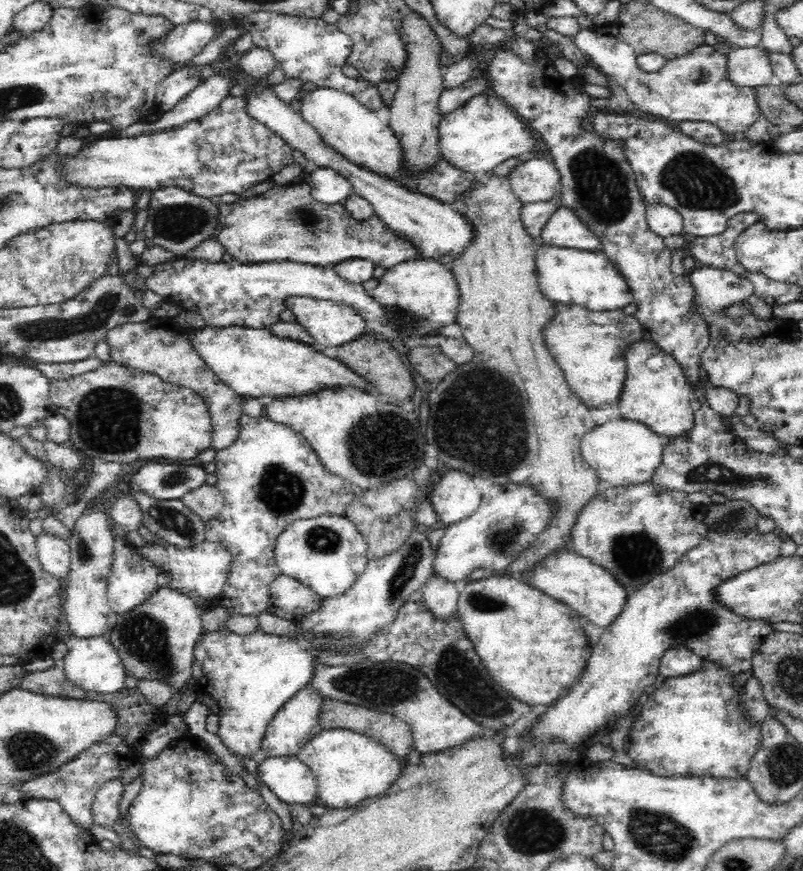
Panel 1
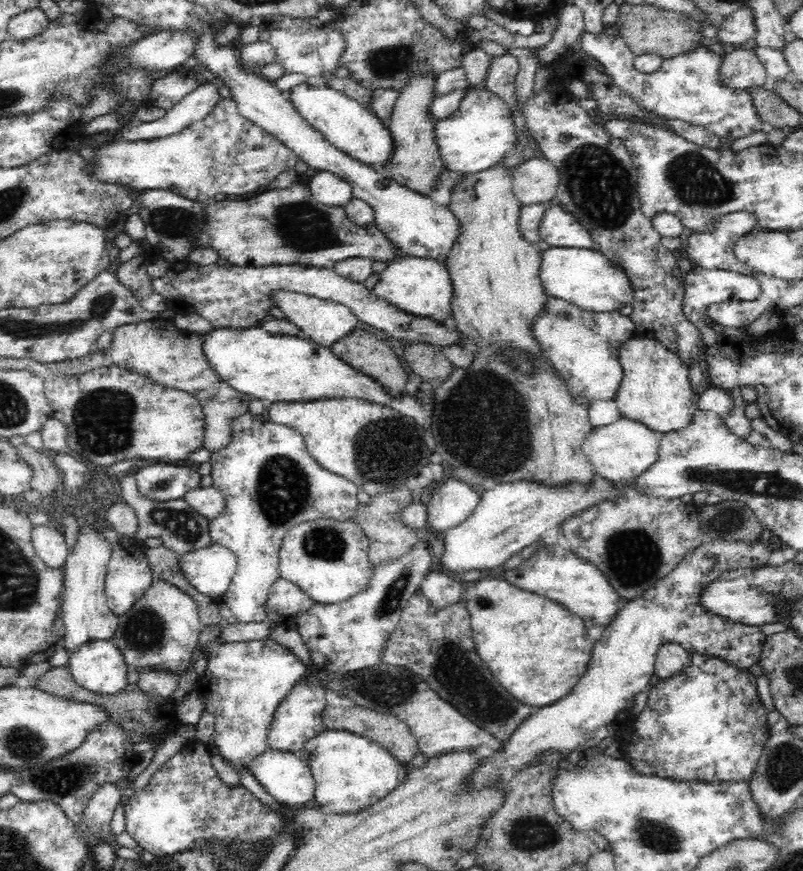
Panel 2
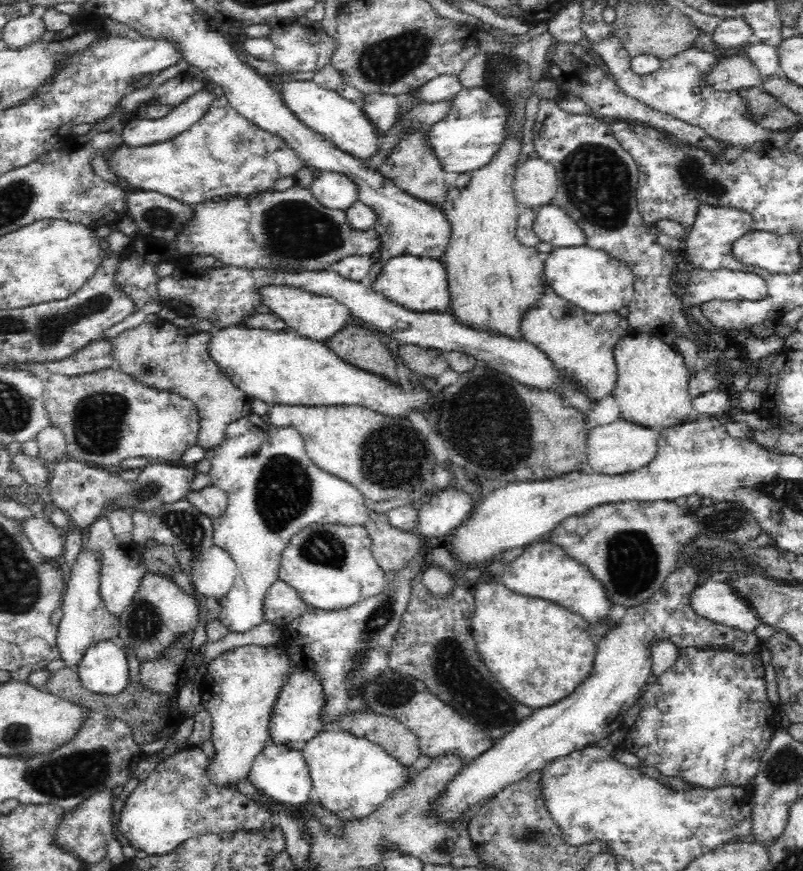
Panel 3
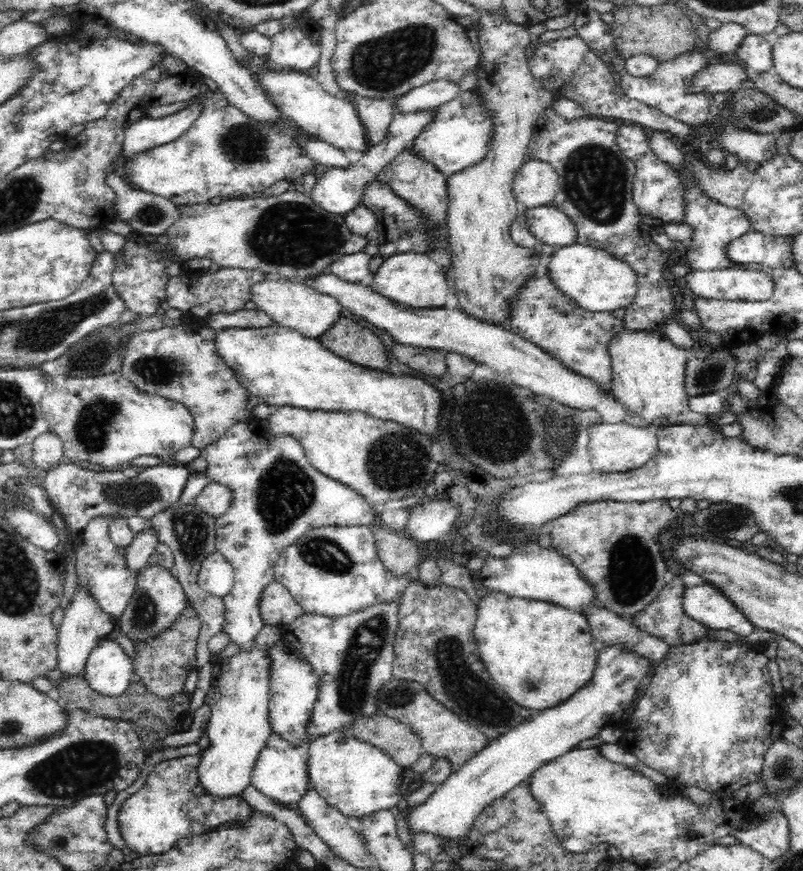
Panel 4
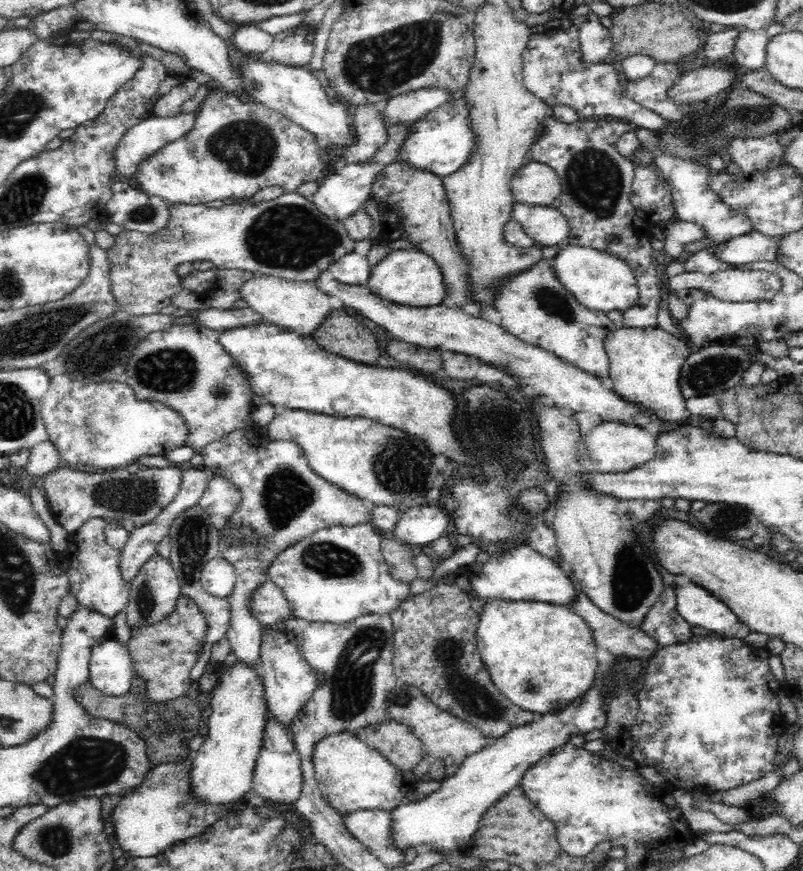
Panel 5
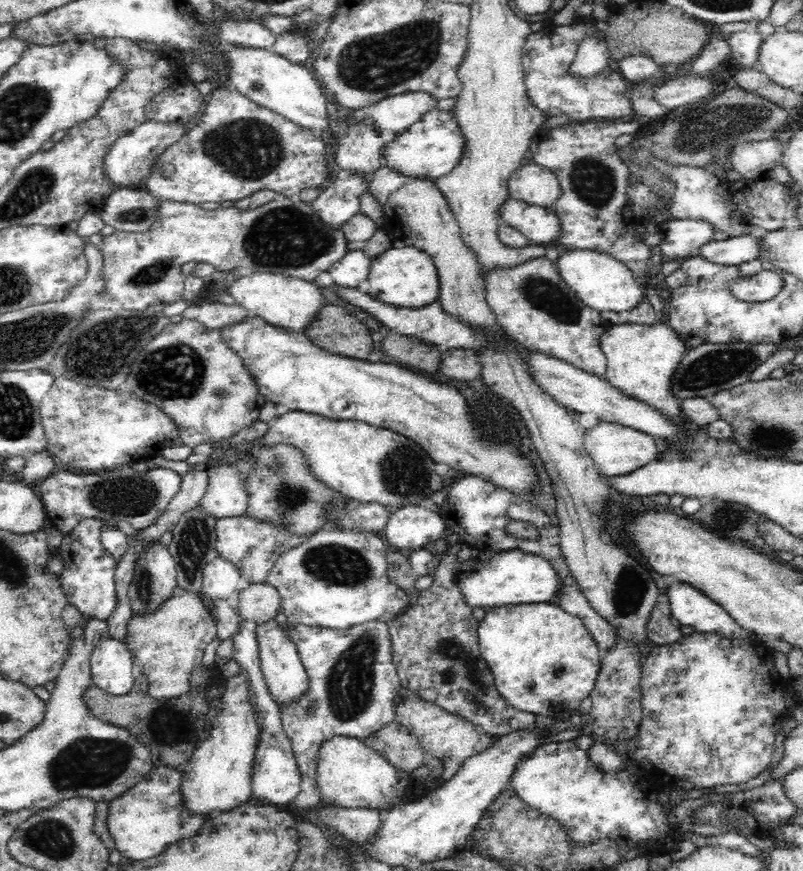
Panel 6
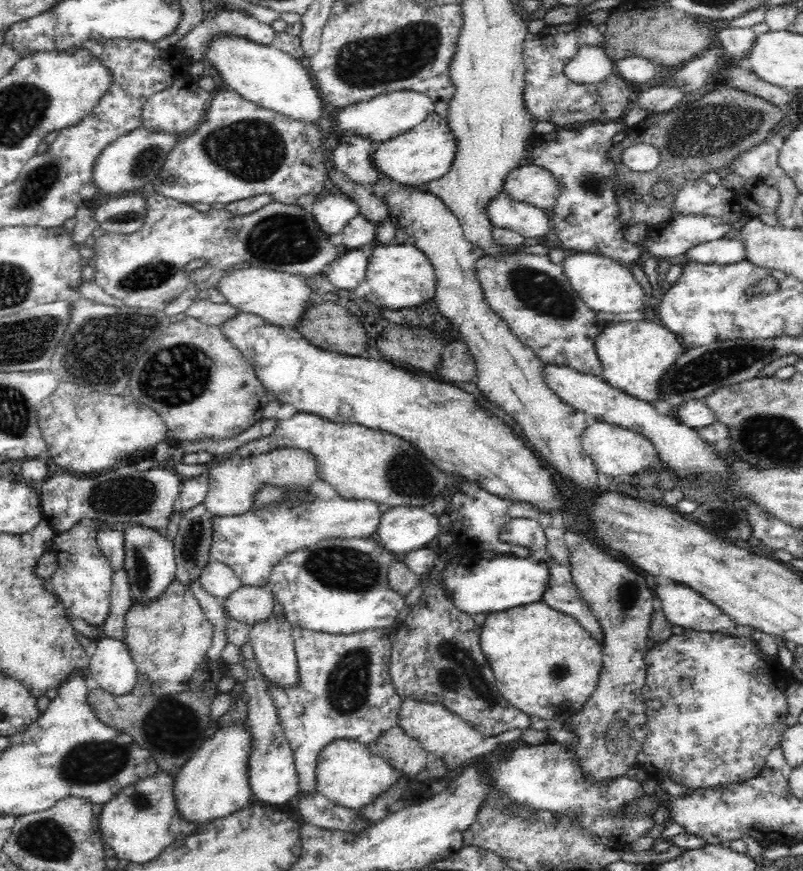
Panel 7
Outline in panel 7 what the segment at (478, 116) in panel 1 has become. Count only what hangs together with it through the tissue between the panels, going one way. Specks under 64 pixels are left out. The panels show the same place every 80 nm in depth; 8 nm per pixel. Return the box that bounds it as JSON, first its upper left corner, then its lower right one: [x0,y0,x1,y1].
[374,112,458,184]

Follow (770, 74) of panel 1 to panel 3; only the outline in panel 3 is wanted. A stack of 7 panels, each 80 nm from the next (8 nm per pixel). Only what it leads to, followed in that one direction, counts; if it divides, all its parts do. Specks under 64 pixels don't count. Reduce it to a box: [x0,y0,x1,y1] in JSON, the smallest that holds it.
[707,50,764,91]

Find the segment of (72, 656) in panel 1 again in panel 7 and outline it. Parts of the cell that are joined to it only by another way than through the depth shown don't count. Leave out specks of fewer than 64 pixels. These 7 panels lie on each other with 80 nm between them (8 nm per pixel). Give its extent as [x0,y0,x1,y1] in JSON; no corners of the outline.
[89,636,139,696]

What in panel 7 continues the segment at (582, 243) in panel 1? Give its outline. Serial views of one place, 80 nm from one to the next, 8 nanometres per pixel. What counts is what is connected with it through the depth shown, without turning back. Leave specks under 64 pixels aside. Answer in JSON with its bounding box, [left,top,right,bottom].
[488,192,550,238]

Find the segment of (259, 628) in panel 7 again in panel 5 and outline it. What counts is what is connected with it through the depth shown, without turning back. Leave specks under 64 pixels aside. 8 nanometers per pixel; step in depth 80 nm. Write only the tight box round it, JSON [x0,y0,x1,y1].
[259,626,320,740]

